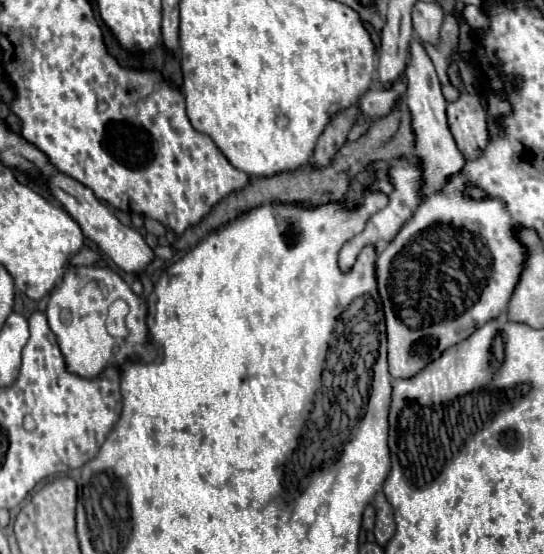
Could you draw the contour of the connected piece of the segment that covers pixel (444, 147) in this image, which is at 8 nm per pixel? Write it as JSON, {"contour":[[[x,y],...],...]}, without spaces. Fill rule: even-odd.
{"contour":[[[411,40],[409,46],[409,62],[405,68],[405,78],[407,78],[407,96],[405,102],[411,110],[411,122],[413,122],[413,130],[415,130],[415,154],[421,158],[423,162],[423,176],[425,176],[425,184],[423,184],[423,194],[431,194],[435,190],[439,190],[439,186],[443,186],[443,182],[447,182],[447,178],[451,174],[457,174],[463,168],[463,154],[457,150],[455,140],[447,128],[447,118],[445,118],[445,106],[447,100],[441,92],[441,82],[437,78],[437,72],[433,68],[433,62],[429,58],[429,54],[425,52],[423,44],[419,40]]]}

